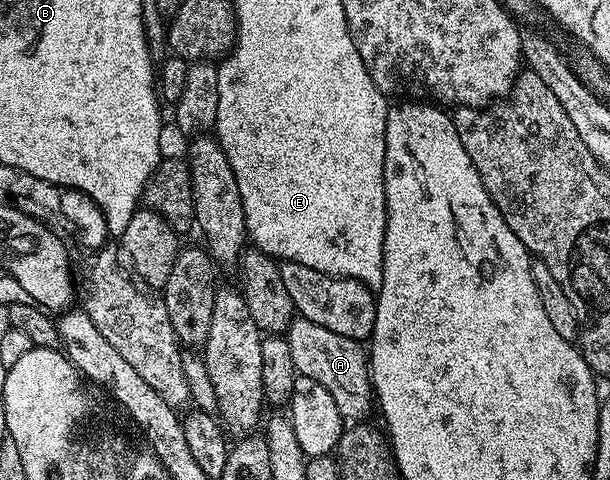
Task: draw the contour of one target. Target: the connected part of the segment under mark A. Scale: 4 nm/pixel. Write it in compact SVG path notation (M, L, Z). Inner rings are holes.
M300 318L294 319L289 325L287 339L291 346L291 362L295 362L297 375L315 378L319 386L325 387L331 398L335 398L335 406L339 406L339 414L346 421L364 421L369 407L375 404L366 349L358 341L327 330L327 326Z

